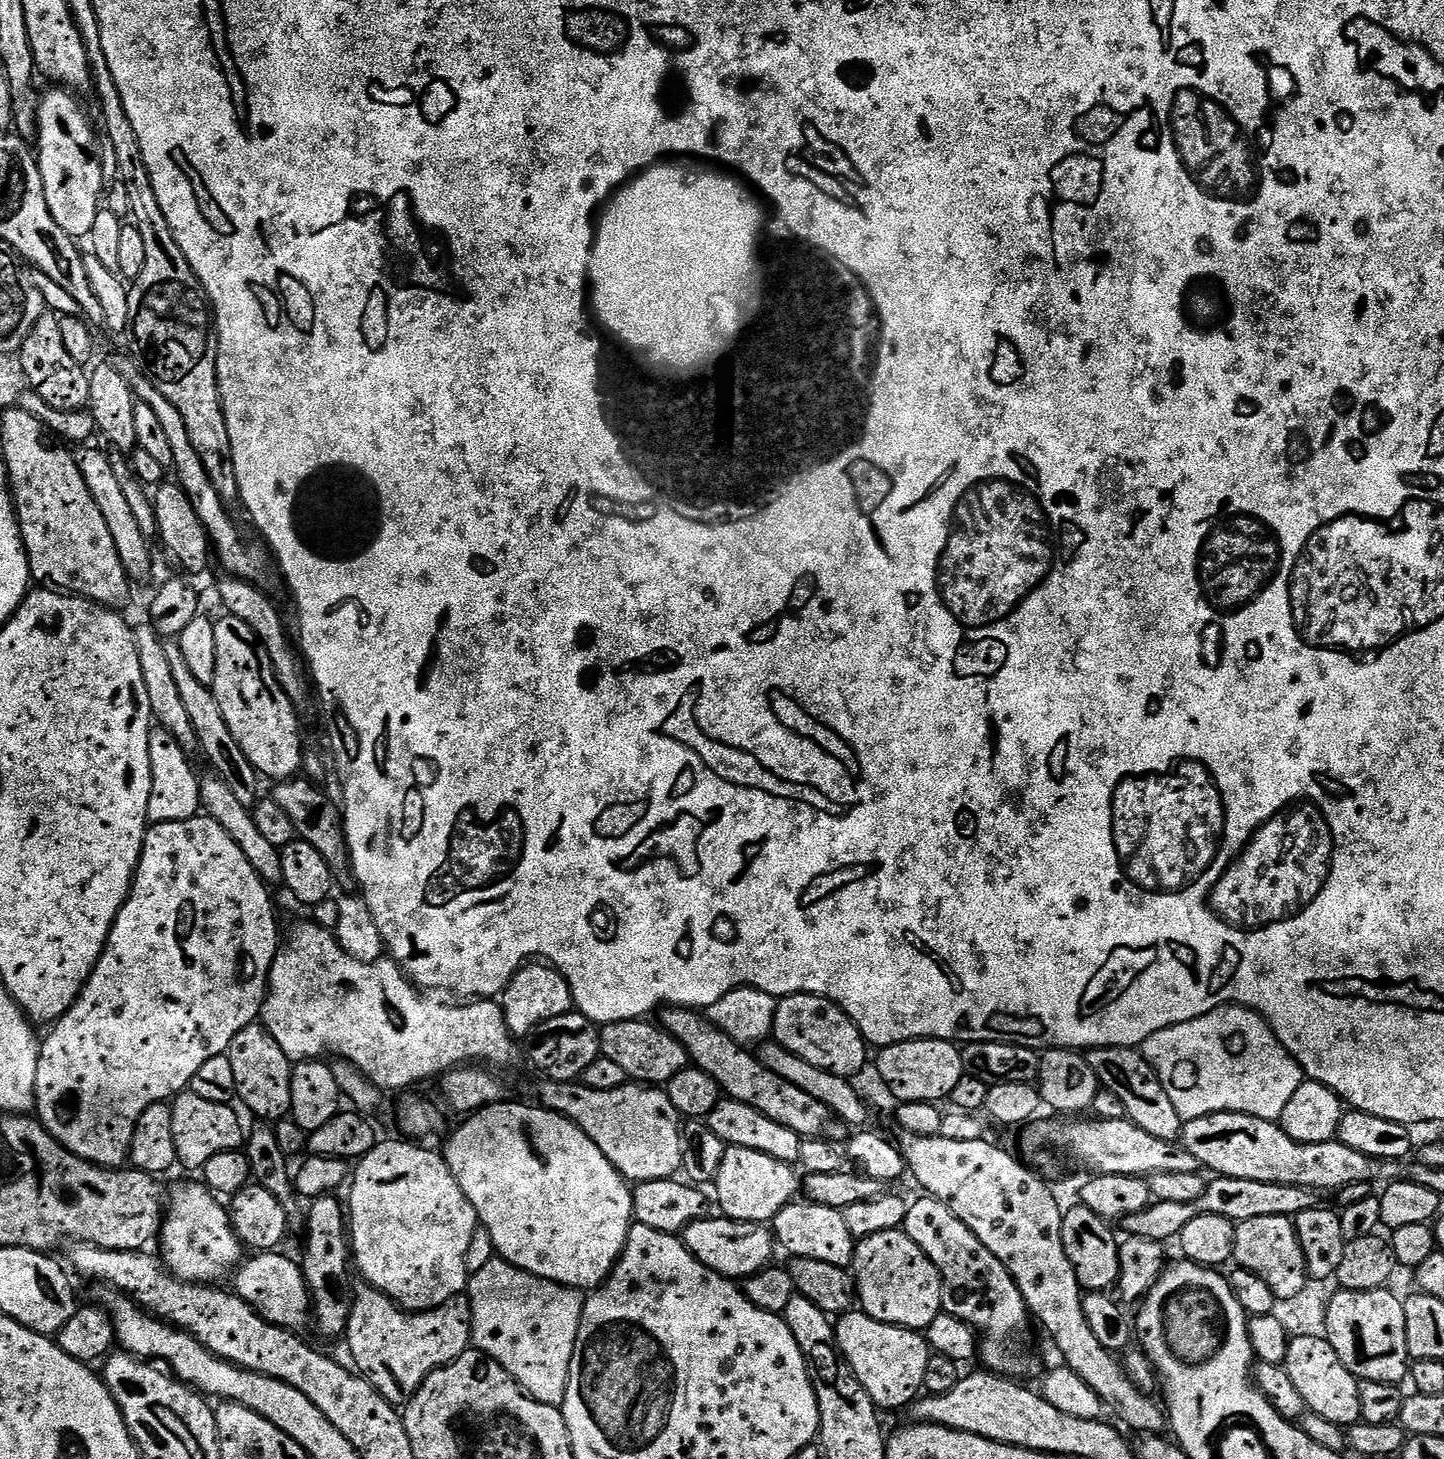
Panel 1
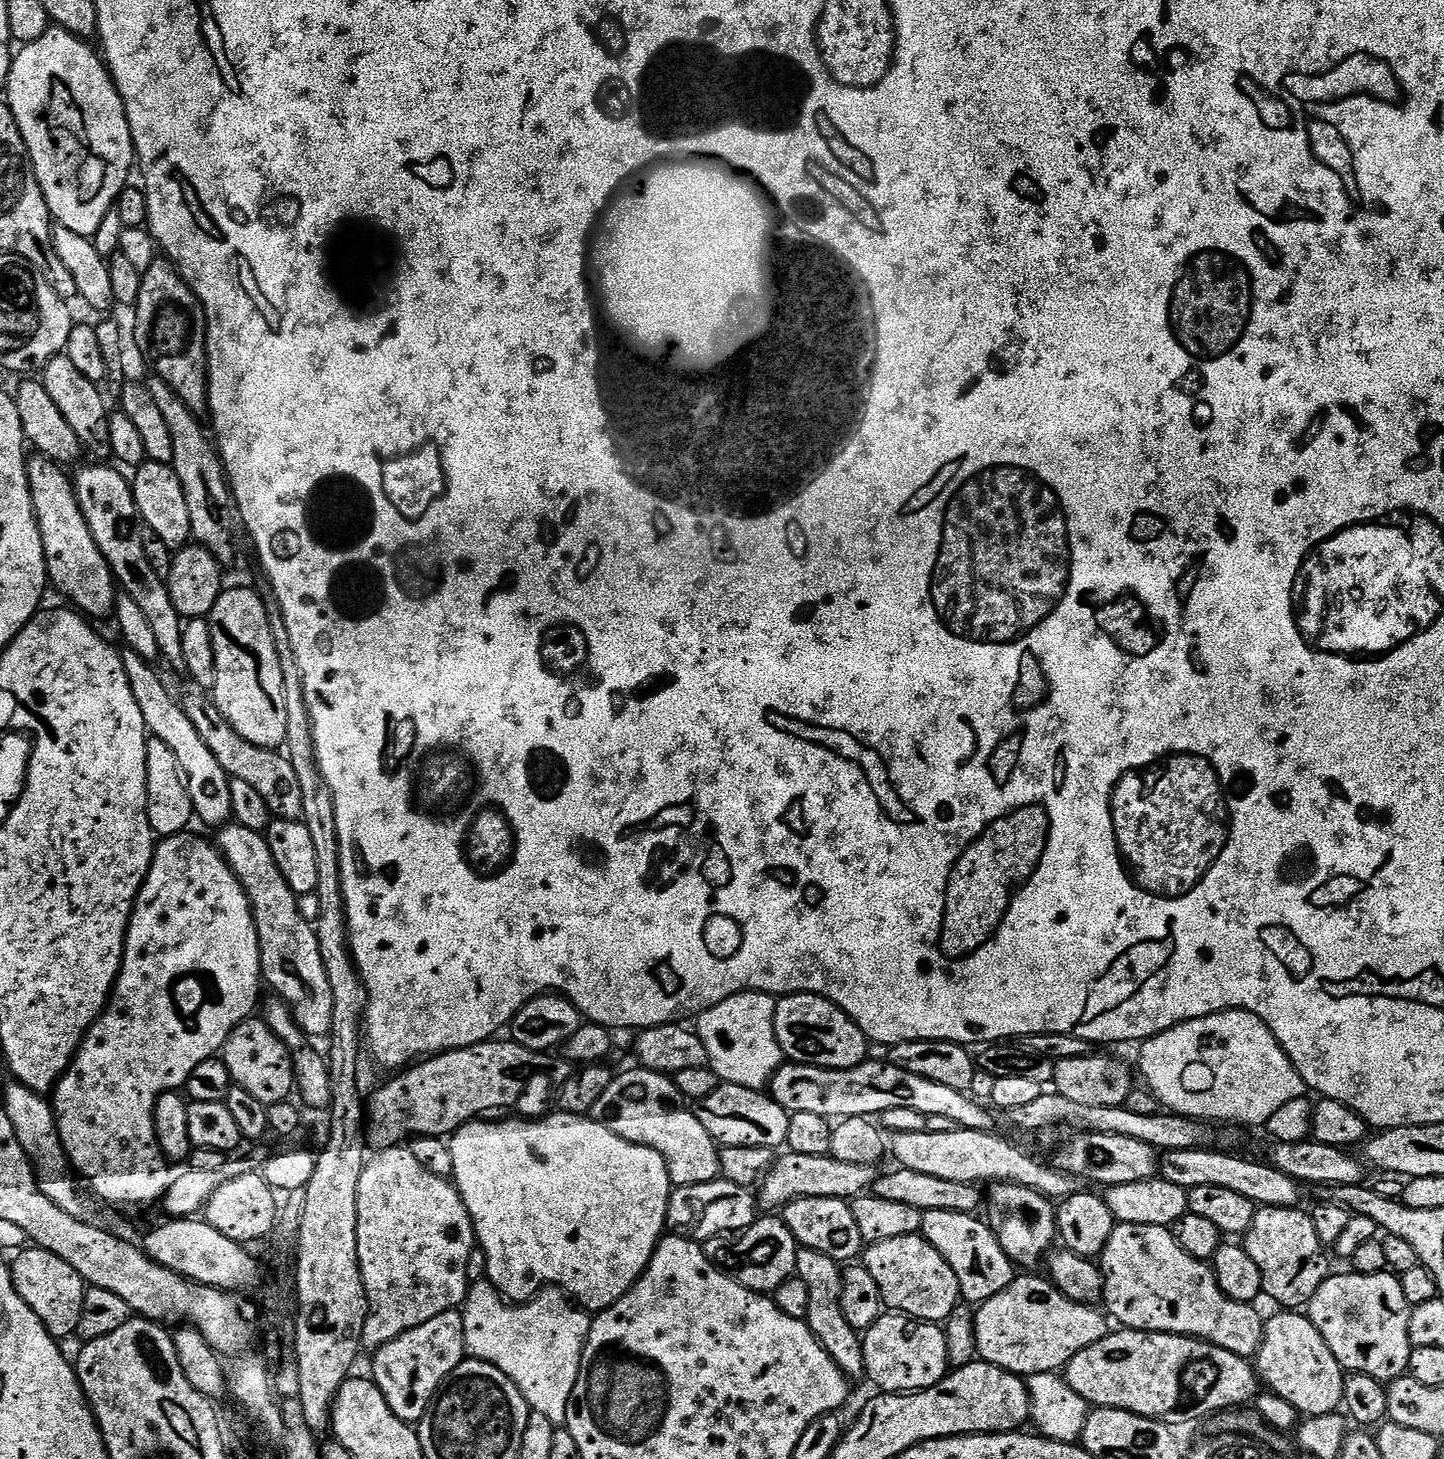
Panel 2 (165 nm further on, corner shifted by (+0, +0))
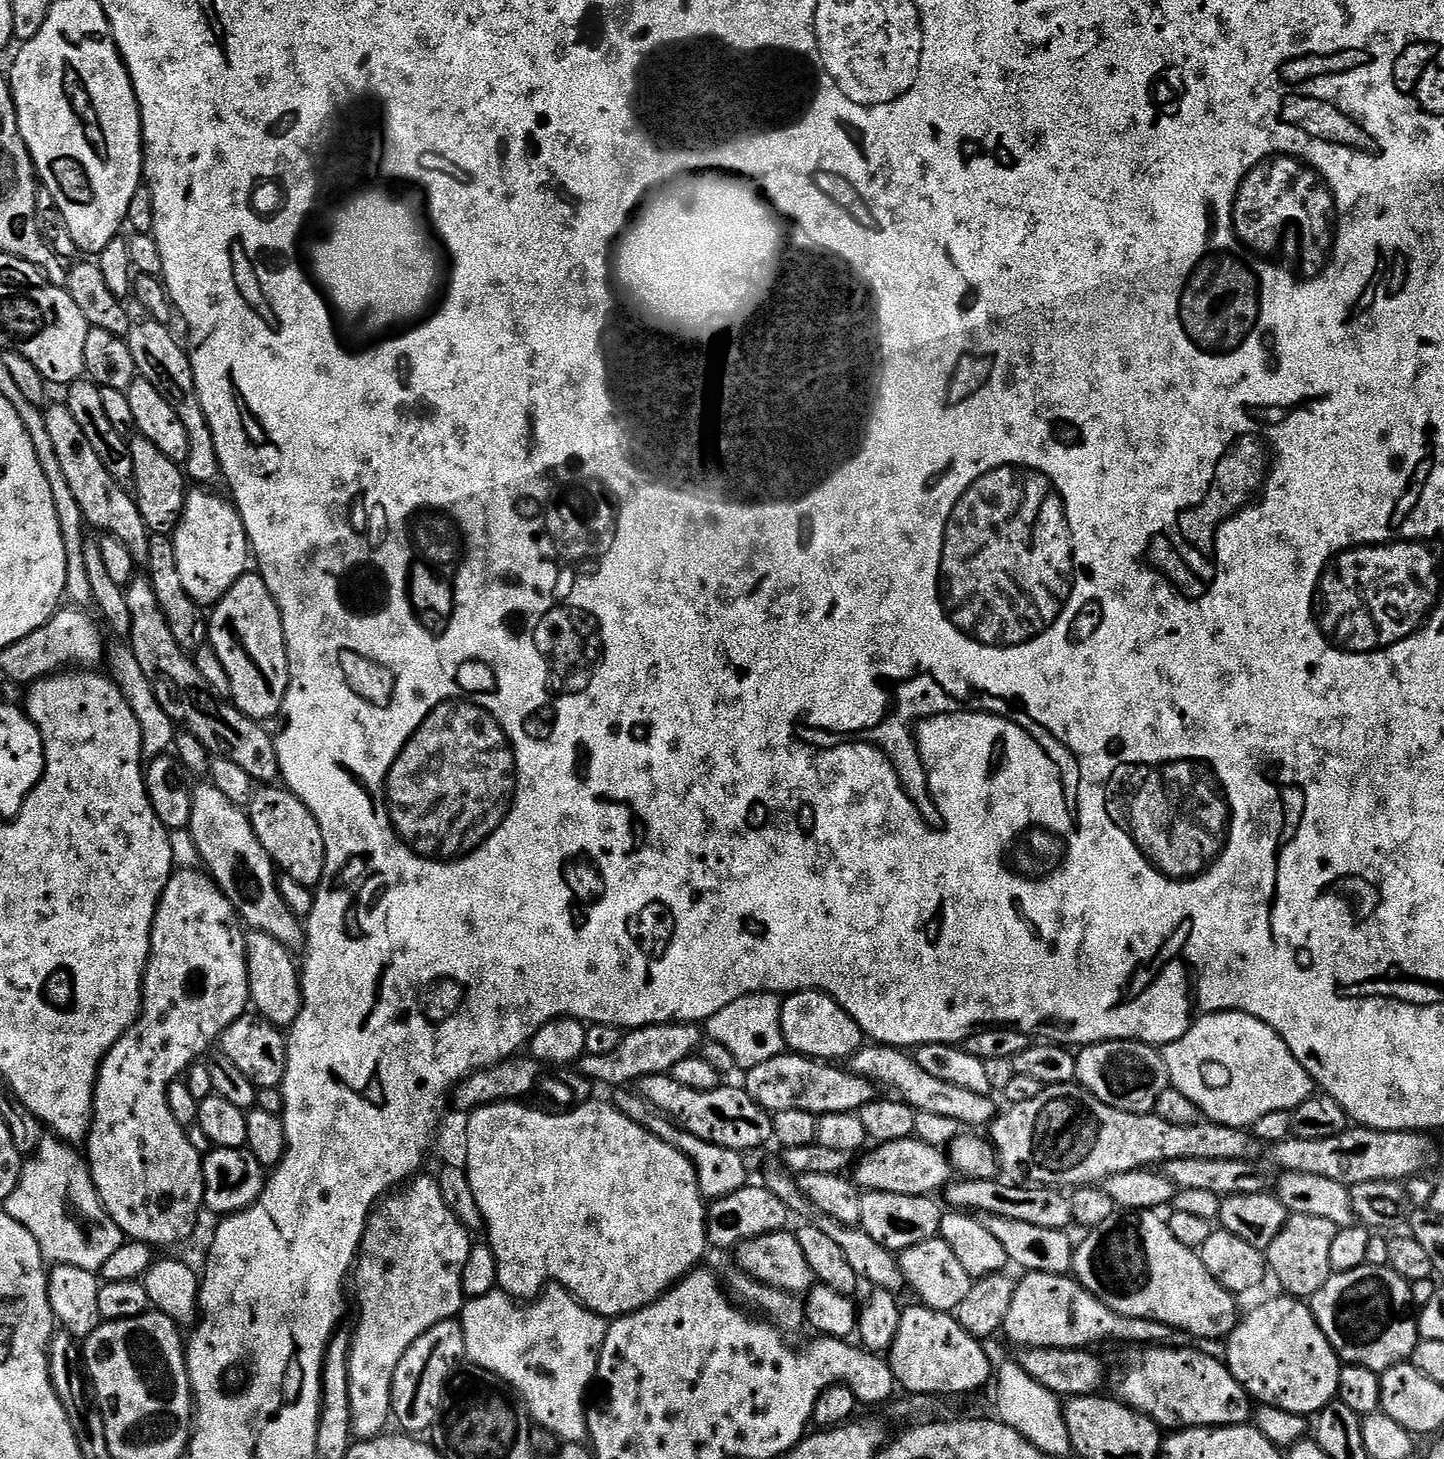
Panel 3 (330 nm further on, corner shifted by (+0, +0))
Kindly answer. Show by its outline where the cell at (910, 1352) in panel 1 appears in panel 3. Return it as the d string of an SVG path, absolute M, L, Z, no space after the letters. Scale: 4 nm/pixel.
M915 1306L905 1307L900 1314L898 1334L894 1334L894 1342L886 1353L888 1364L897 1385L905 1388L905 1393L917 1396L960 1396L963 1392L976 1392L984 1383L991 1381L994 1376L994 1363L988 1357L988 1352L981 1341L975 1340L961 1324L956 1321L955 1315L946 1312L936 1312L932 1308Z

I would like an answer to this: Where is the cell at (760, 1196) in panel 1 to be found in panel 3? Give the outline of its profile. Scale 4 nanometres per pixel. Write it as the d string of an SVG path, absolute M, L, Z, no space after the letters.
M902 1138L898 1142L876 1144L873 1149L873 1152L865 1151L854 1164L854 1183L864 1192L932 1196L947 1188L954 1179L951 1159L939 1147L928 1145L917 1138Z

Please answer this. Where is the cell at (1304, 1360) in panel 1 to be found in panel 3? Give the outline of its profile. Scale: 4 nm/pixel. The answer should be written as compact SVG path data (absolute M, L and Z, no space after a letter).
M1283 1294L1277 1300L1258 1306L1237 1323L1234 1331L1226 1338L1227 1344L1226 1363L1230 1374L1234 1374L1234 1378L1248 1391L1253 1401L1312 1418L1327 1404L1337 1399L1336 1391L1342 1361L1332 1348L1332 1343L1326 1338L1326 1334L1322 1334L1316 1315L1303 1299Z

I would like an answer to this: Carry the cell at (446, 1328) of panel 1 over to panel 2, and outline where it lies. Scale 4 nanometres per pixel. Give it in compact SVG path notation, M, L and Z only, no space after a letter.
M456 1310L438 1314L438 1318L430 1318L430 1322L375 1349L374 1356L376 1361L372 1364L371 1375L382 1390L390 1410L394 1410L394 1414L405 1422L419 1422L448 1375L466 1359L464 1317Z

